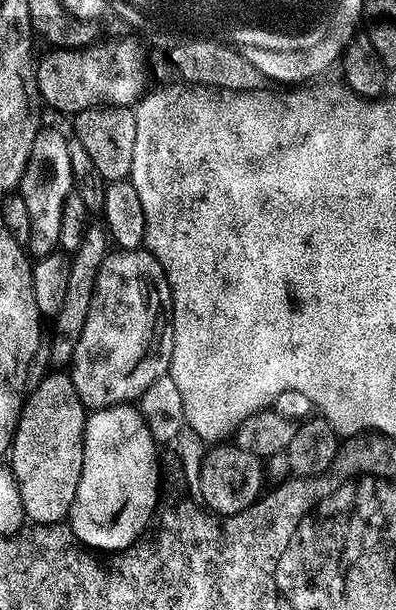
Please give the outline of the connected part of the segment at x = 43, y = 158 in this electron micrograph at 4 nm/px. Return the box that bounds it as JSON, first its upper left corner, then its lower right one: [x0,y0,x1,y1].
[17,126,73,258]

